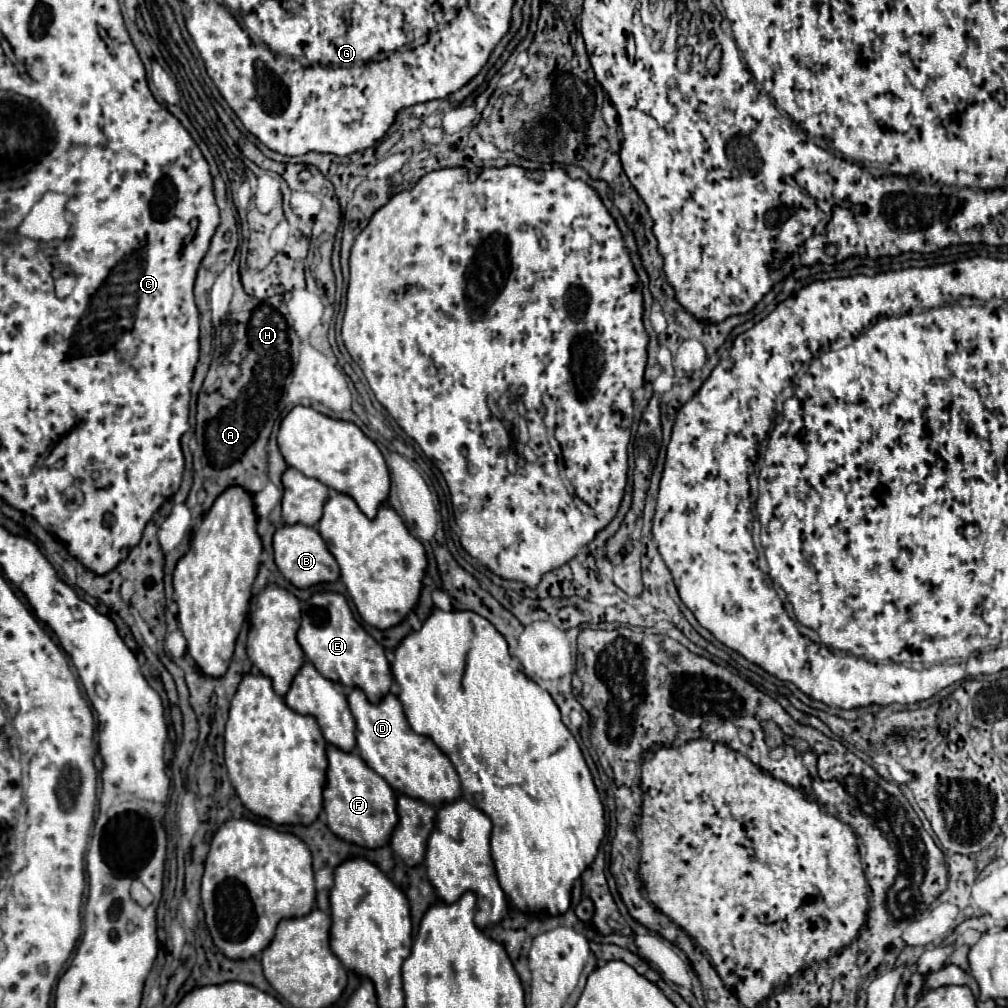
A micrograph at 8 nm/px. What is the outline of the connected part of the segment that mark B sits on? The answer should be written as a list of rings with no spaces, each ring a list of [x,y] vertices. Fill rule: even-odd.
[[[283,525],[277,529],[273,537],[273,549],[275,549],[275,563],[283,577],[295,585],[297,589],[309,589],[319,583],[333,583],[339,579],[339,565],[331,551],[327,549],[325,541],[321,539],[319,531],[307,525]]]

